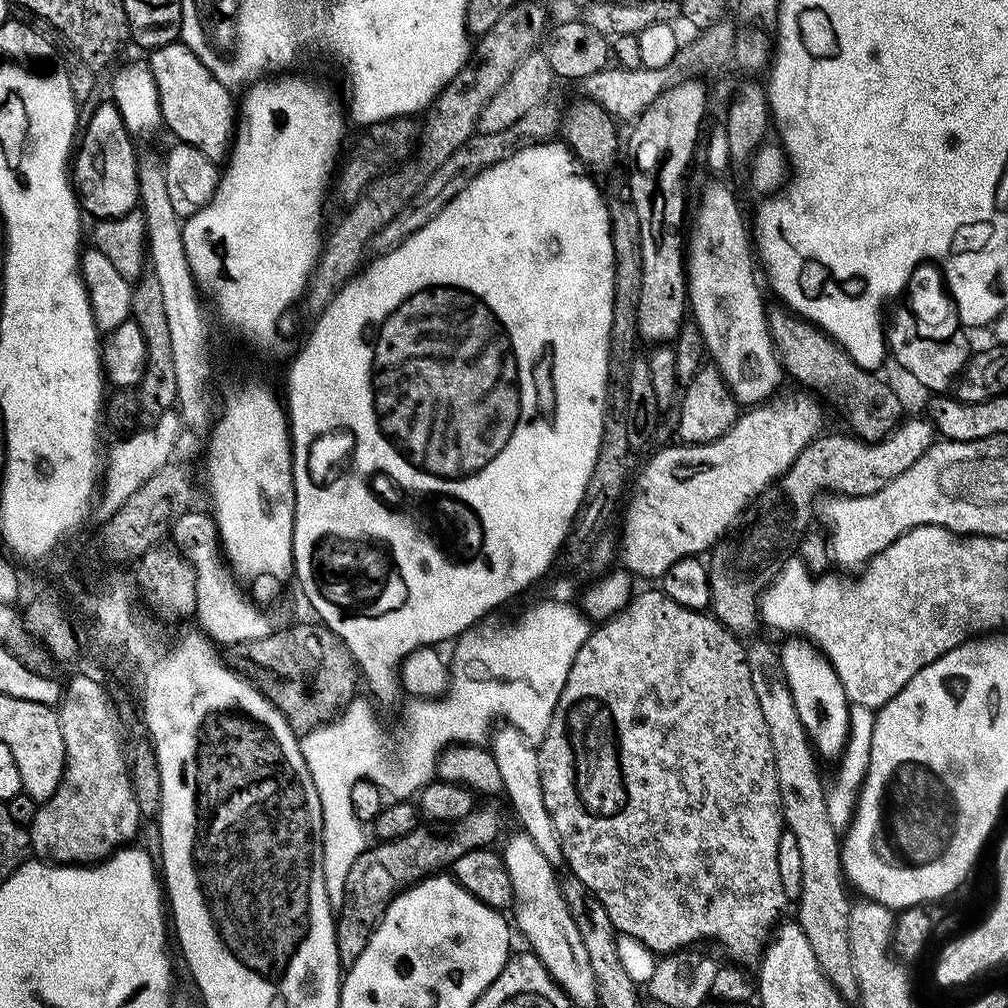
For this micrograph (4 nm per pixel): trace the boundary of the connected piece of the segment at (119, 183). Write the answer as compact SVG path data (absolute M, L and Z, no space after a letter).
M103 102L97 103L96 109L94 110L92 116L86 121L86 127L88 127L88 129L86 129L85 132L83 129L82 135L79 137L78 151L75 153L74 163L70 168L72 174L72 183L76 189L76 195L80 201L80 207L85 213L87 213L87 215L89 212L89 214L92 215L92 218L95 218L96 220L119 220L120 217L127 214L127 212L137 211L138 205L140 203L139 170L137 168L138 155L136 156L136 148L134 145L132 145L132 143L134 143L134 137L132 133L128 131L127 126L125 126L124 119L118 110L118 106L111 102L105 102L105 104L103 104Z

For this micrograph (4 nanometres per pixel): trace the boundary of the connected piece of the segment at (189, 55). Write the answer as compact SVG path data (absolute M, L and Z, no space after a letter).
M176 41L149 53L148 63L158 86L160 117L181 144L202 150L206 158L220 162L227 157L238 128L238 108L232 104L233 93L190 50L183 42Z

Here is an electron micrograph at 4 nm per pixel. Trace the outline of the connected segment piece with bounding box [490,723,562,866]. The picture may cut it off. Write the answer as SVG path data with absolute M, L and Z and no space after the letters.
M505 723L503 727L500 729L497 727L490 736L490 741L492 740L490 751L494 762L498 762L498 774L502 774L504 783L503 795L508 796L513 810L516 811L516 820L520 823L517 825L532 839L534 846L538 846L538 850L542 850L542 854L546 854L546 858L553 866L559 865L562 860L560 839L554 830L554 822L550 822L550 814L546 810L546 804L542 798L538 751L528 743L527 738L515 726Z

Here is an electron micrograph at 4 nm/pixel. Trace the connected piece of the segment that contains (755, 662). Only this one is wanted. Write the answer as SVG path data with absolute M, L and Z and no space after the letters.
M756 640L752 645L749 643L746 651L750 682L754 682L758 706L762 706L762 718L766 718L766 730L770 730L770 746L774 746L780 811L784 814L787 831L792 832L798 842L798 854L802 854L802 886L795 901L794 920L806 934L806 942L810 942L810 950L814 950L814 958L818 958L818 966L826 978L845 1001L852 1002L857 999L858 989L848 937L850 903L844 893L846 881L840 867L842 840L829 821L826 787L816 769L818 758L808 739L808 731L802 726L802 718L798 718L798 706L794 706L794 696L790 694L790 686L780 665L779 651L764 640Z

